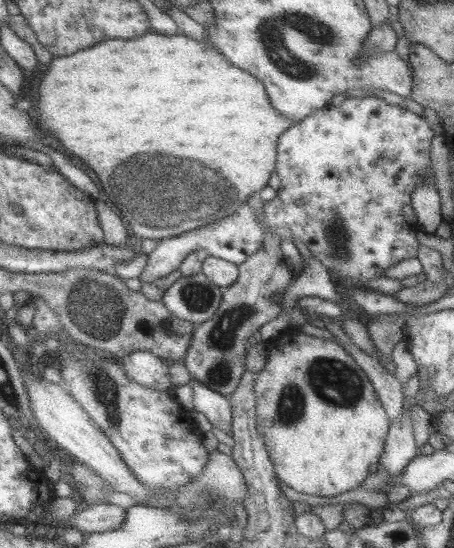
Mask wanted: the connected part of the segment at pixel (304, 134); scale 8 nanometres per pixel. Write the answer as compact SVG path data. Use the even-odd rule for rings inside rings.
M375 96L360 97L347 97L338 106L329 105L318 110L315 110L312 114L305 116L297 123L290 125L284 132L281 132L277 138L276 146L276 158L275 158L275 171L279 177L281 185L279 189L276 189L276 197L268 202L263 203L263 214L261 216L240 217L236 213L230 216L214 221L204 225L201 223L194 229L189 230L186 233L180 233L173 237L167 237L166 239L159 239L155 248L147 254L145 260L145 266L141 270L139 275L140 282L153 283L156 278L164 279L166 282L176 275L180 263L184 260L184 257L193 250L204 249L208 255L221 258L222 260L239 265L246 257L256 252L256 249L261 244L262 237L270 231L278 240L288 239L292 240L292 237L297 238L306 244L306 248L311 252L311 255L319 260L328 270L331 271L332 276L336 282L345 281L348 278L356 278L361 283L365 280L370 282L371 278L382 276L383 270L389 266L394 266L397 262L404 258L410 258L416 256L416 249L418 248L418 241L414 237L413 228L417 229L415 223L415 216L410 206L410 193L416 189L415 182L421 179L421 174L425 173L427 166L430 165L430 139L432 130L428 124L419 117L406 109L403 105L391 105L384 100L376 98Z

